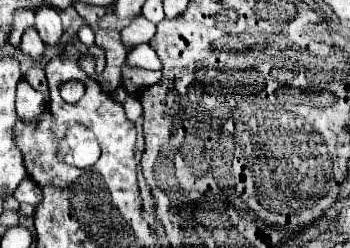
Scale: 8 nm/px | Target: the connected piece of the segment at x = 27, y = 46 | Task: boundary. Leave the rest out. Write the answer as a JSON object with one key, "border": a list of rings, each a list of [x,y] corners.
{"border":[[[29,30],[29,32],[23,36],[21,52],[35,62],[33,68],[43,68],[41,64],[43,64],[43,56],[45,56],[45,44],[43,44],[43,40],[39,38],[39,34],[37,34],[35,30]]]}

